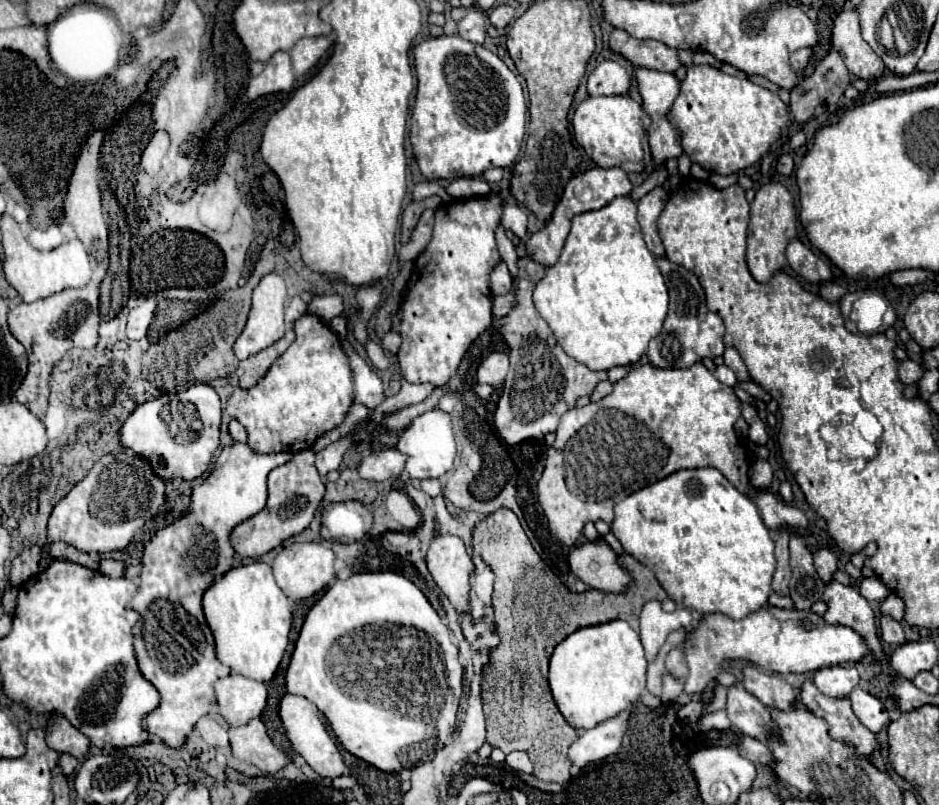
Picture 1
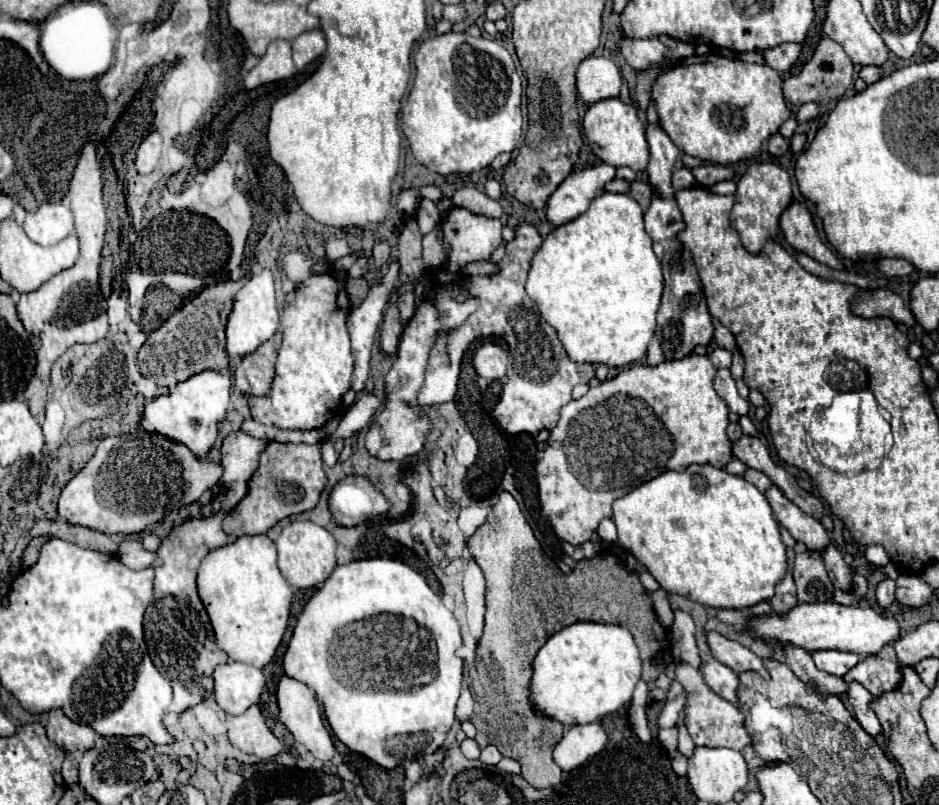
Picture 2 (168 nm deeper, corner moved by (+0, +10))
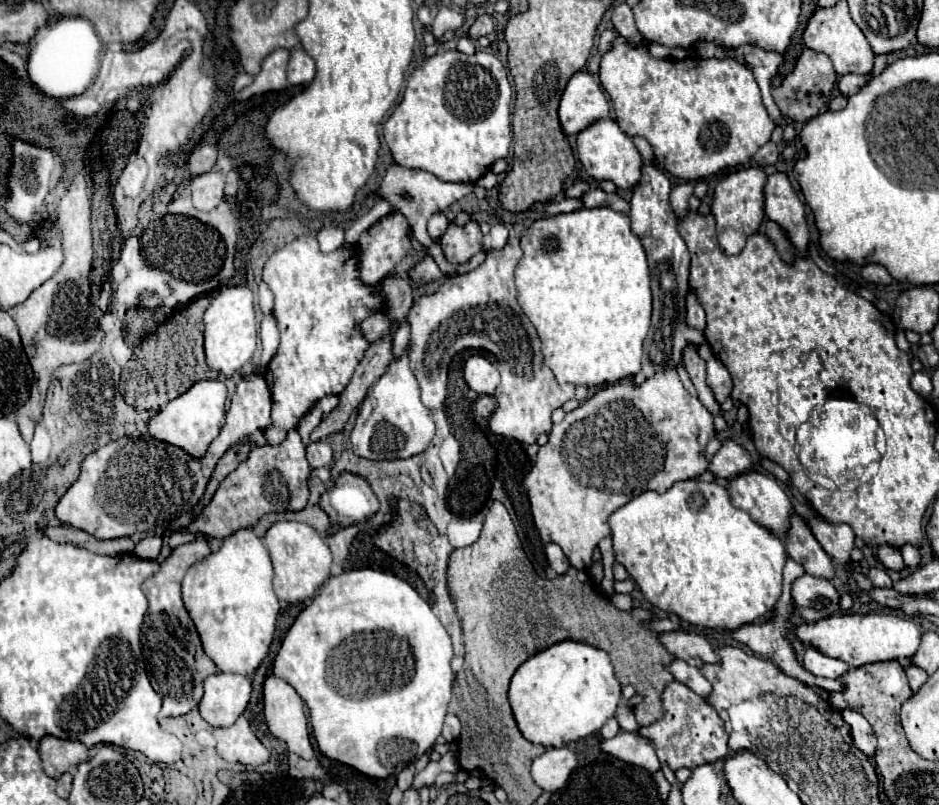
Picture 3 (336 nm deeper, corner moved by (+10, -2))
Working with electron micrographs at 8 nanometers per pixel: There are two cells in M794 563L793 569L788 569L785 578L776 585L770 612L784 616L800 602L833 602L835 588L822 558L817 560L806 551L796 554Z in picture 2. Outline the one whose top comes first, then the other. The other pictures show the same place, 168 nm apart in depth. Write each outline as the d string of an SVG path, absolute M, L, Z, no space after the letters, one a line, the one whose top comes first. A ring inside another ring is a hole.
M809 552L796 554L792 569L798 601L801 603L833 602L833 582L825 570L822 558L813 558Z
M788 569L785 578L782 578L781 583L776 585L774 597L770 599L770 612L784 616L798 603L800 601L798 601L792 570Z

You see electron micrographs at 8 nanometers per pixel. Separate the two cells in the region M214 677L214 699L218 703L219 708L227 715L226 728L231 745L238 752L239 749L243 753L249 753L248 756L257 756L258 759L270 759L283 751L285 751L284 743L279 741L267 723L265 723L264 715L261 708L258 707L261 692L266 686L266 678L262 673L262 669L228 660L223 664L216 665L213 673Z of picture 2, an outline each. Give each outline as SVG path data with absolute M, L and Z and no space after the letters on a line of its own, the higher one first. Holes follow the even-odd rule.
M228 660L223 664L216 665L213 673L214 677L214 699L218 703L219 708L228 716L237 716L244 713L251 705L258 704L261 692L266 686L266 678L262 673L262 669Z
M258 704L251 705L244 713L237 716L226 716L226 728L231 745L238 752L249 753L258 759L270 759L285 751L284 743L279 741L267 723Z

